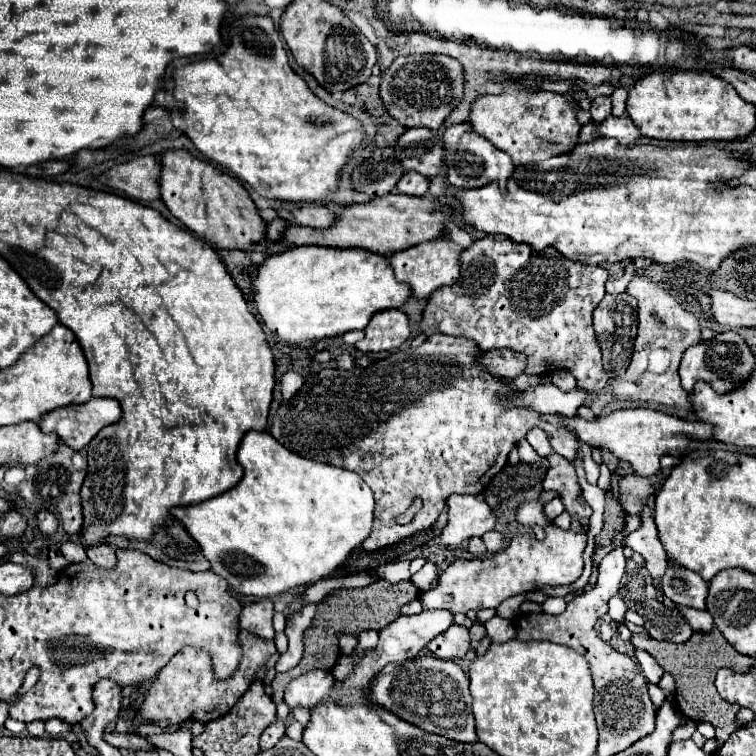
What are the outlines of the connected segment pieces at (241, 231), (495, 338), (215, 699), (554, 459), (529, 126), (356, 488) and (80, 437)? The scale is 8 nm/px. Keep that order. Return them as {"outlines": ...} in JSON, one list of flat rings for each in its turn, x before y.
{"outlines":[[[166,151,164,155,162,199,170,213,180,219,198,239,222,249,248,251,252,245,266,239,266,221,260,217,256,203,238,179,200,161,188,151]],[[494,235,476,239,466,251,462,251,460,261,462,265,458,281,452,287,438,289,428,299,420,323,428,337,434,333,444,333,472,339,482,351,502,347,520,351,528,357,526,373,550,375,554,371,566,369,576,377,578,385,590,393,598,393,608,385,608,375,602,367,602,355,592,327,592,313,606,295,604,283,608,279,608,269,562,257,562,253,554,247,536,251,528,243,514,243,508,237,498,239]],[[246,629,240,631,240,645,244,649,240,667,234,673,234,677,230,677,228,681,222,681,222,683,214,679,208,653,204,653,200,649,182,649,180,653,176,653,176,657,172,657,172,661,152,681,152,687,140,709,142,721,152,723,152,721,168,719,170,725,178,725,180,721,190,721,190,719,200,721,200,723,210,723,214,719,224,717,224,713,228,713,240,701,240,697,248,691,248,687,254,683,258,669,272,655,278,653,274,641,262,639,256,633,250,633]],[[552,453,548,457,548,461,550,461,550,469,544,477,543,488,560,493,564,503,566,503,566,499,580,499,582,493,580,493,580,485,578,485,574,465,556,453]],[[544,89,482,95,472,105,470,125,498,149,508,153,516,165,540,163,564,153,568,155,580,143,582,129,572,105,562,95]],[[250,431,244,435,238,447,238,463,244,467,244,477,234,489,196,505,172,509,172,515,182,521,188,533,202,545,212,569,216,569,236,593,268,599,290,589,306,589,324,577,336,575,352,551,370,535,374,525,374,493,358,473,300,459,300,455,282,447,266,431]],[[90,399,84,405,68,405,64,409,54,409,40,419,40,429,44,433,56,433,66,445,80,451,86,447,100,429,112,425,120,419,122,409,116,399]]]}

